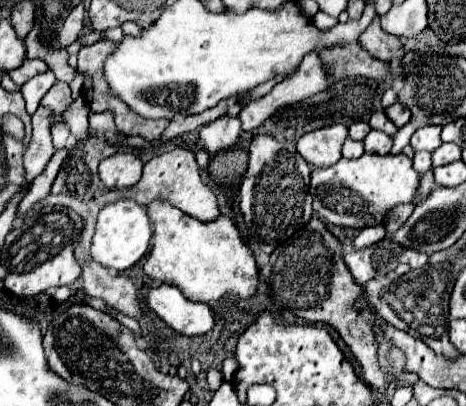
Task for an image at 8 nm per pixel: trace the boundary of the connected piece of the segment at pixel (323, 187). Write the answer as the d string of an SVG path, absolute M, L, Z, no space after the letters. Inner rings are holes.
M362 154L356 160L340 158L330 168L318 168L312 170L312 182L310 182L310 194L314 198L314 212L318 218L332 222L342 228L362 230L354 238L354 250L362 250L366 246L372 246L380 242L386 232L382 226L382 218L388 210L392 210L398 204L414 204L418 200L418 180L420 174L414 172L412 160L406 154Z

